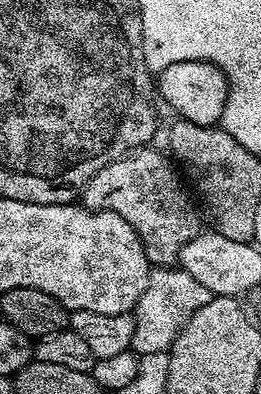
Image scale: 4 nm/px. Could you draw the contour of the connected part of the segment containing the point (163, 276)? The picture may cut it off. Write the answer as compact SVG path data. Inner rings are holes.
M160 267L151 270L150 280L140 297L140 301L134 306L134 332L130 342L130 350L141 357L148 353L160 353L169 351L176 337L192 321L192 313L196 309L204 309L211 298L210 291L196 281L188 272L174 267Z

